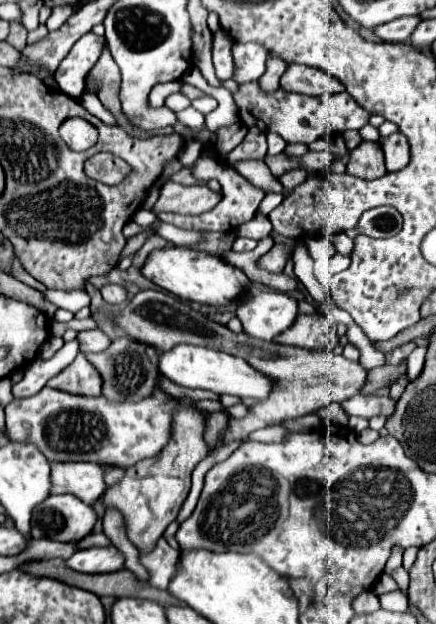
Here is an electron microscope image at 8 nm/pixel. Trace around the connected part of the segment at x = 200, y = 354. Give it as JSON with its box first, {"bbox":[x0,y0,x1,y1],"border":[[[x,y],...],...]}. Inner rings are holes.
{"bbox":[158,344,272,400],"border":[[[178,344],[168,352],[160,352],[158,358],[160,372],[170,378],[172,382],[186,386],[186,388],[204,388],[212,390],[214,394],[232,394],[238,398],[248,400],[260,400],[266,398],[272,390],[272,380],[254,370],[250,364],[246,364],[242,358],[206,348],[206,346],[192,346],[192,344]]]}

